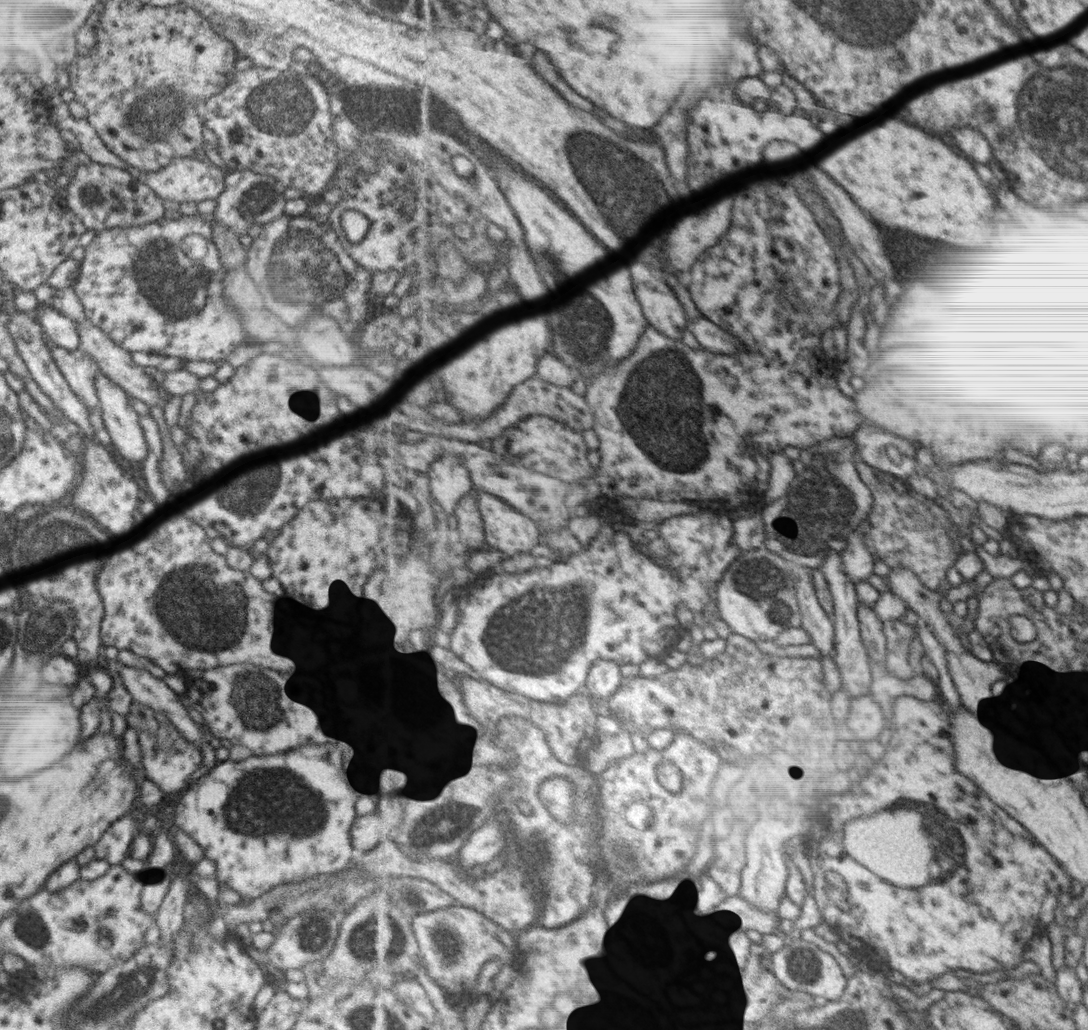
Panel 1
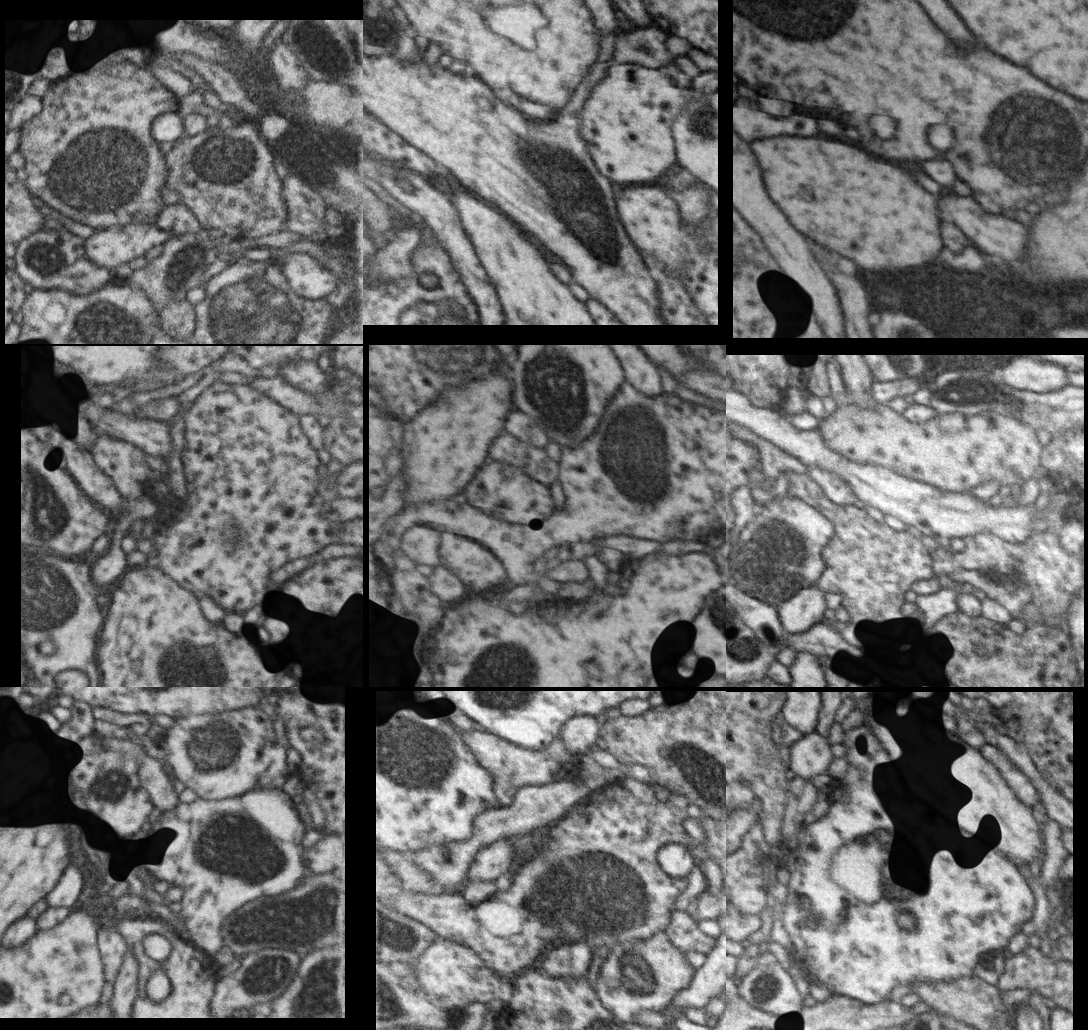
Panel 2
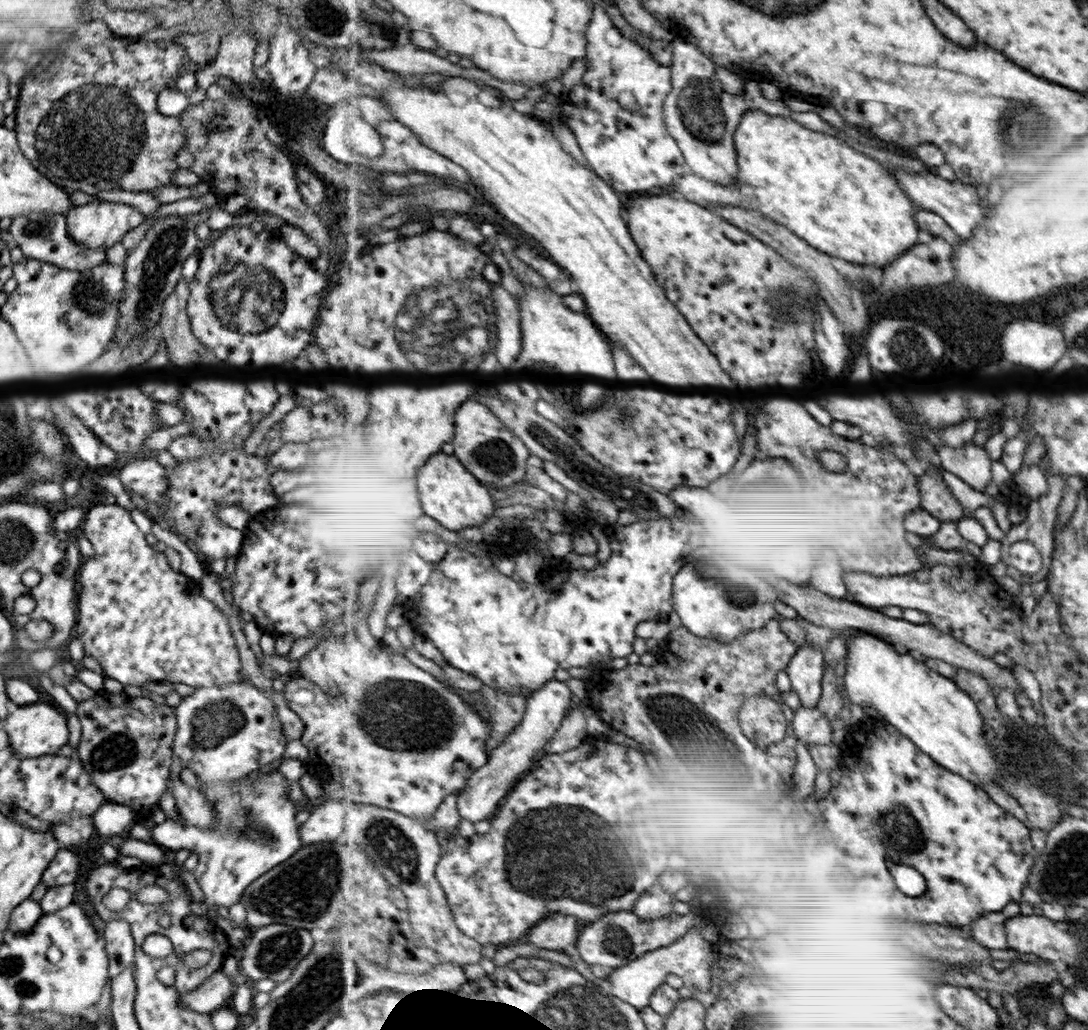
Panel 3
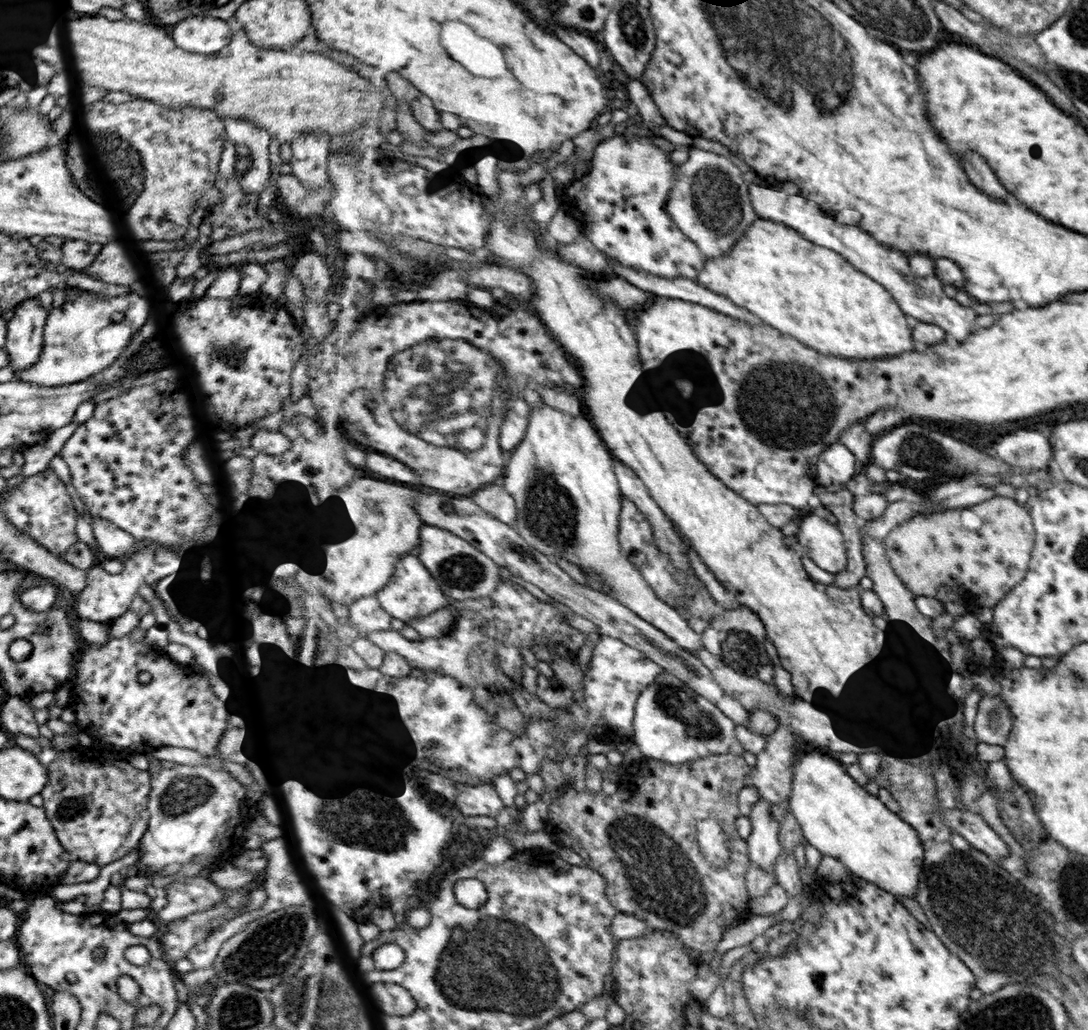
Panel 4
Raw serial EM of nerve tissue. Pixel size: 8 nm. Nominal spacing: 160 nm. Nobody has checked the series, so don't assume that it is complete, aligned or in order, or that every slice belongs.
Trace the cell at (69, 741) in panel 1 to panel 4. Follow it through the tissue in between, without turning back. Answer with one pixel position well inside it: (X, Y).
(12, 773)

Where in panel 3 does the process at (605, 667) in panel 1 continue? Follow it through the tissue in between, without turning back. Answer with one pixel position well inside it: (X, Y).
(546, 711)

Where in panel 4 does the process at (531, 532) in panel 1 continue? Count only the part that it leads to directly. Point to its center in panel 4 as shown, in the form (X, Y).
(414, 593)

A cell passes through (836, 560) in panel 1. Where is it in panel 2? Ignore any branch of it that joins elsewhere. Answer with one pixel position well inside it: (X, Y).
(804, 702)

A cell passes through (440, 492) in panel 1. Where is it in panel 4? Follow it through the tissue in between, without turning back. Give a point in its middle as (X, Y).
(367, 614)

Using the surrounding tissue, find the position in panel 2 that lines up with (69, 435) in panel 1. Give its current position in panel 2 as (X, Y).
(35, 468)

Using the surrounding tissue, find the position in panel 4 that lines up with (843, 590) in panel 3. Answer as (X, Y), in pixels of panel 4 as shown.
(810, 728)

